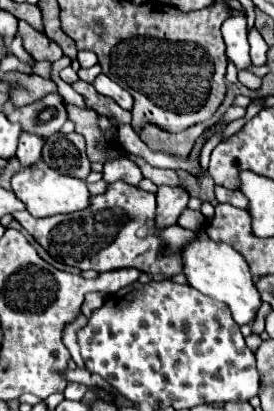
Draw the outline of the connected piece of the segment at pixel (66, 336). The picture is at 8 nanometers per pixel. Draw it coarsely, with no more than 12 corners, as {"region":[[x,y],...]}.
{"region":[[69,322],[63,330],[63,344],[75,364],[83,368],[75,332],[79,322]]}

